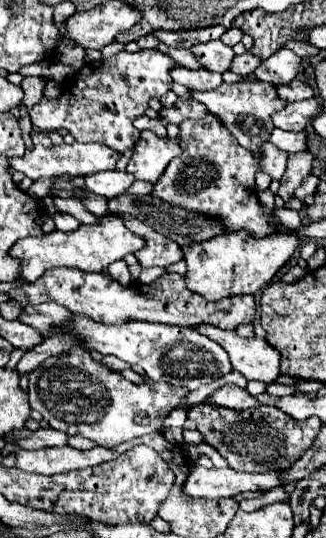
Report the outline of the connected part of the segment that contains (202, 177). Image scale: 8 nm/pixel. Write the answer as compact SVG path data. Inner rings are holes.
M207 114L199 122L181 122L179 142L181 146L185 146L185 150L169 162L163 178L155 182L151 196L163 202L171 202L171 206L183 206L183 210L195 210L197 214L213 216L223 224L225 232L245 230L253 238L265 238L275 232L279 220L267 218L267 214L263 214L259 206L259 200L255 200L255 172L261 168L271 178L279 180L287 166L287 154L283 150L277 150L273 144L265 142L259 166L255 156L243 146L239 146L239 142L235 142L235 138L225 130L225 126L211 114ZM249 194L253 194L253 200L249 198Z

